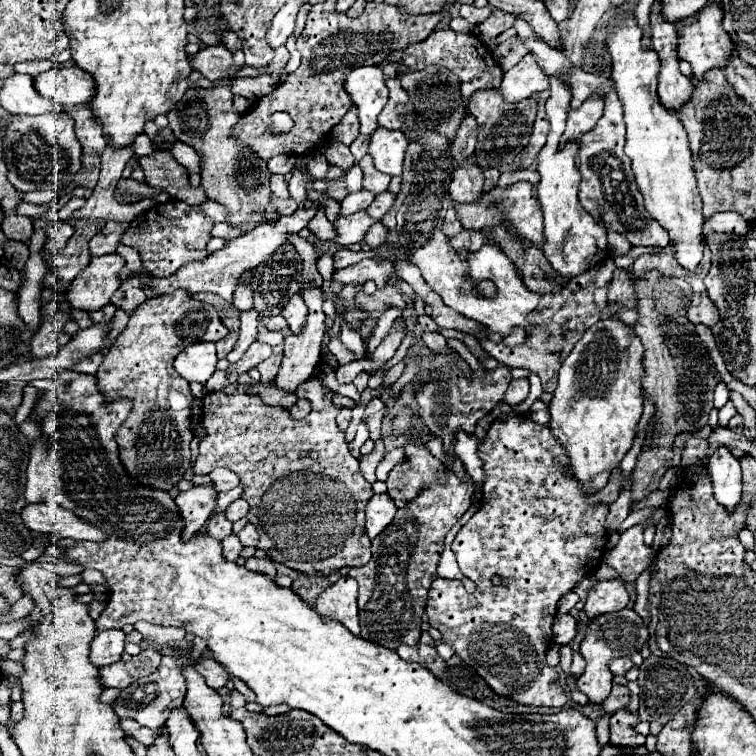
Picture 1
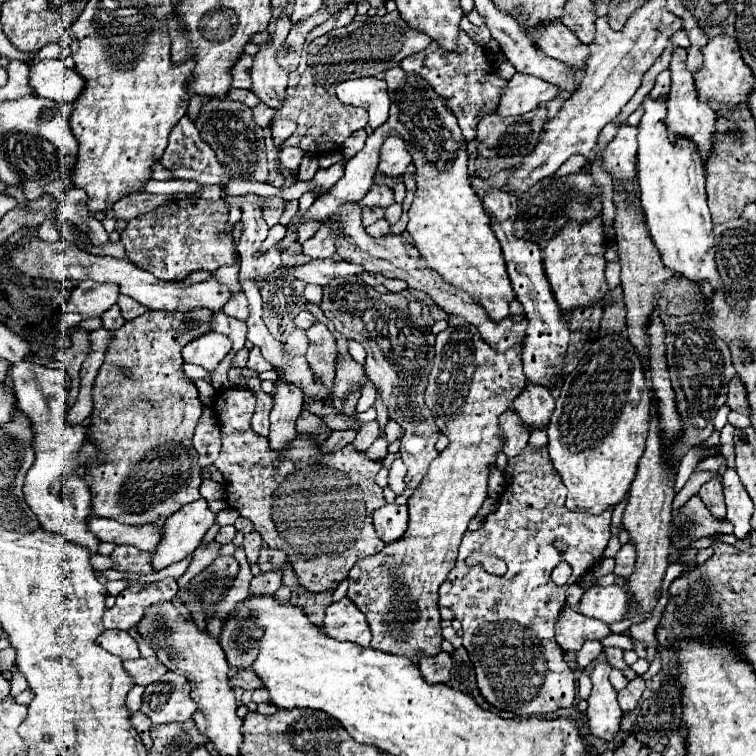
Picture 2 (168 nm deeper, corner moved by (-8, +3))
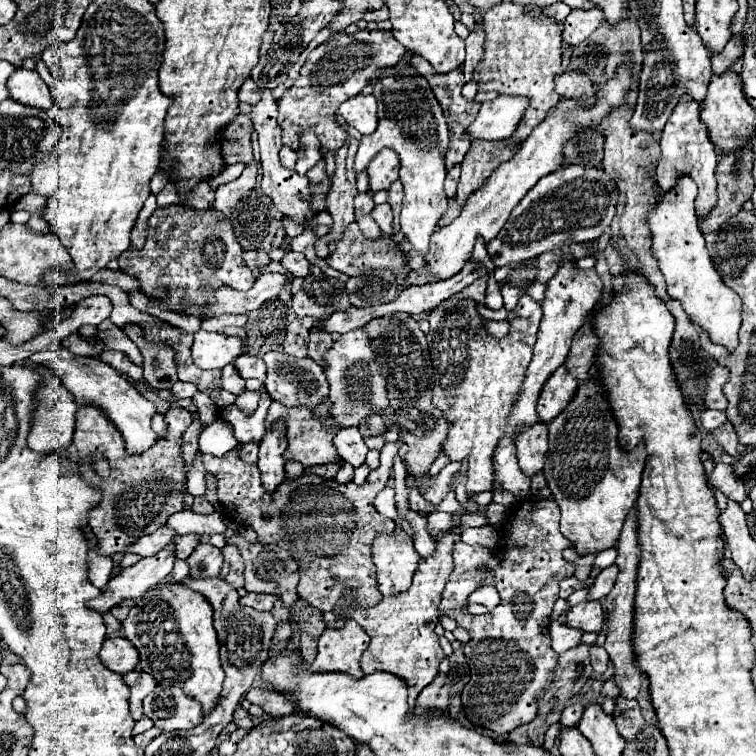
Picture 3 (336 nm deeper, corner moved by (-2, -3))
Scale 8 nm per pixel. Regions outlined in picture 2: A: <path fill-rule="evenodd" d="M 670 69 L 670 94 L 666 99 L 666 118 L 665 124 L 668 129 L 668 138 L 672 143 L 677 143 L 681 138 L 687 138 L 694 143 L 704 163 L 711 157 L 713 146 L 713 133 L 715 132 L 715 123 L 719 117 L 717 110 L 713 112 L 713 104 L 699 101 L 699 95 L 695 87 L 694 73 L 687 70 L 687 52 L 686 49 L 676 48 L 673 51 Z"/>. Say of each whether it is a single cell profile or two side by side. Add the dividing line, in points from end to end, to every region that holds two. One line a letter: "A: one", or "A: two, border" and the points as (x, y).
A: one

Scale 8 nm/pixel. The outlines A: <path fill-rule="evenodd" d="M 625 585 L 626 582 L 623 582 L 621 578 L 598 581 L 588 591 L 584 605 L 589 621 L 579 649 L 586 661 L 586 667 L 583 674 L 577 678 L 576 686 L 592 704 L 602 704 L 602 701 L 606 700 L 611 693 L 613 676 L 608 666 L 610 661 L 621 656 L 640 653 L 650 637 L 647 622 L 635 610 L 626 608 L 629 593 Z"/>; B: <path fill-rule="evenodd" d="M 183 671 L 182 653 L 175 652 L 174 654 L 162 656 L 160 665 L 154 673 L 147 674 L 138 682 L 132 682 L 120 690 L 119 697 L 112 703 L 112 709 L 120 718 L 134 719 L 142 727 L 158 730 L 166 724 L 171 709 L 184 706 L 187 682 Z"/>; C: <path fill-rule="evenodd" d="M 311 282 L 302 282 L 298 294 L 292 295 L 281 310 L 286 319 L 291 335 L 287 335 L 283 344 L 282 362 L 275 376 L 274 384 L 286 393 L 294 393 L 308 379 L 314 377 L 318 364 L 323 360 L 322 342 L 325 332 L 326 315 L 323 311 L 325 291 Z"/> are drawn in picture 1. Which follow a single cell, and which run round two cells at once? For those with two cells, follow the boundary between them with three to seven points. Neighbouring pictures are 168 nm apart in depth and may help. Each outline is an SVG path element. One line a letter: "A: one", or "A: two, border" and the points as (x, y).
A: two, border (625, 608), (623, 607), (612, 612), (603, 612), (589, 620)
B: one
C: two, border (298, 293), (307, 311), (301, 328), (291, 332)

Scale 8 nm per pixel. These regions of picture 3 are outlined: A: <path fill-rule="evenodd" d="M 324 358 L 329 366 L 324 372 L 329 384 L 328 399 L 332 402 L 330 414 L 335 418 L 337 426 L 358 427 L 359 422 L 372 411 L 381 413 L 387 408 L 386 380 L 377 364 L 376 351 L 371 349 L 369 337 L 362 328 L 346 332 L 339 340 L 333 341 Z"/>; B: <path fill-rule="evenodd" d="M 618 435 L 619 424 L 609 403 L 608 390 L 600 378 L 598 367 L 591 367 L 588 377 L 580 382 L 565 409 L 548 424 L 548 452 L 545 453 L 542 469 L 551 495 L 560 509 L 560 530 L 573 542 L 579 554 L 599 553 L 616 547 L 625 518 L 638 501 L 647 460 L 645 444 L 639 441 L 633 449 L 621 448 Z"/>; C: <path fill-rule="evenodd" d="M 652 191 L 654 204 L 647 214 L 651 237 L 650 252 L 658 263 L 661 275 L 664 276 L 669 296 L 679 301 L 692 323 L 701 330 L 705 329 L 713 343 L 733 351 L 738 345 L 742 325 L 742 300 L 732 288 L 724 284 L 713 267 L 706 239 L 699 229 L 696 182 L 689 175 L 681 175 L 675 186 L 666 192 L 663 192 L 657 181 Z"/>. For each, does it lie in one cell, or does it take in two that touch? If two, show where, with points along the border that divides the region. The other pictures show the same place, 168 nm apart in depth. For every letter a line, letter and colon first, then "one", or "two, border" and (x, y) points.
A: one
B: one
C: one

